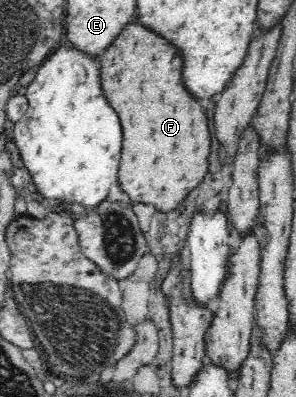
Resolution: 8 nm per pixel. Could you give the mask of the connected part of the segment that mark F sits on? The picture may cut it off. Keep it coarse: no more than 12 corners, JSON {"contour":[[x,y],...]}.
{"contour":[[130,23],[99,57],[119,187],[169,215],[211,133],[165,41]]}

